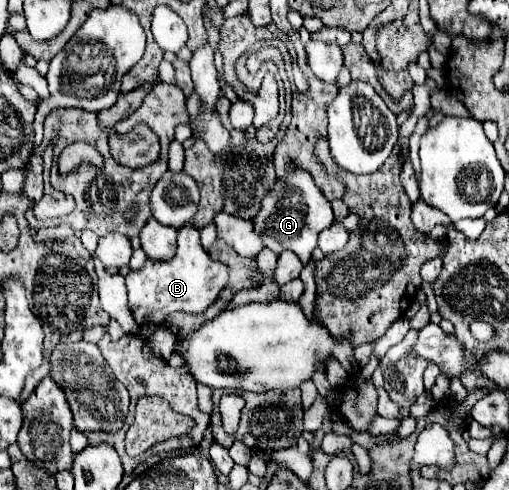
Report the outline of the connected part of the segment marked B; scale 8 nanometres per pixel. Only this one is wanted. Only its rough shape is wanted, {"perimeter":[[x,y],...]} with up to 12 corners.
{"perimeter":[[181,228],[171,262],[147,260],[125,276],[137,324],[203,312],[227,268]]}

